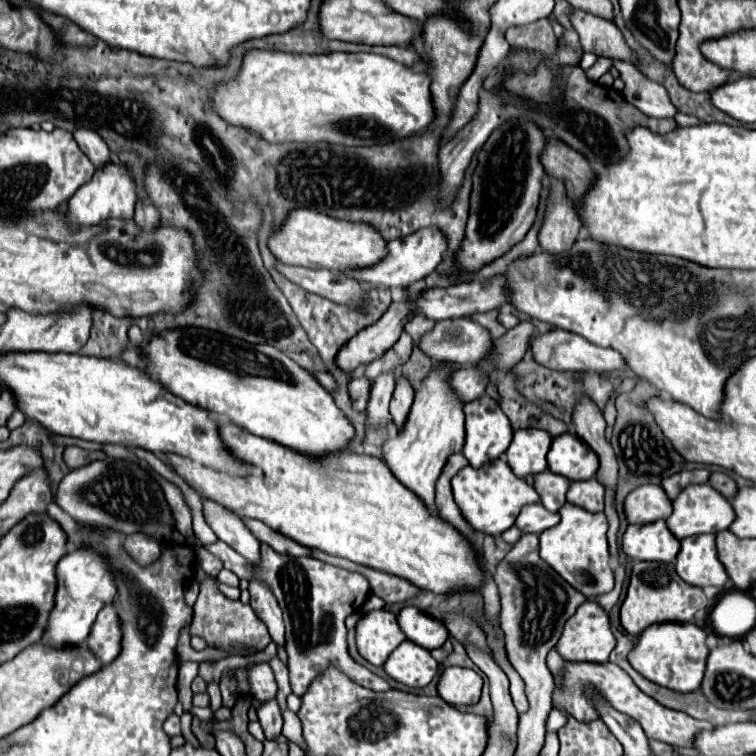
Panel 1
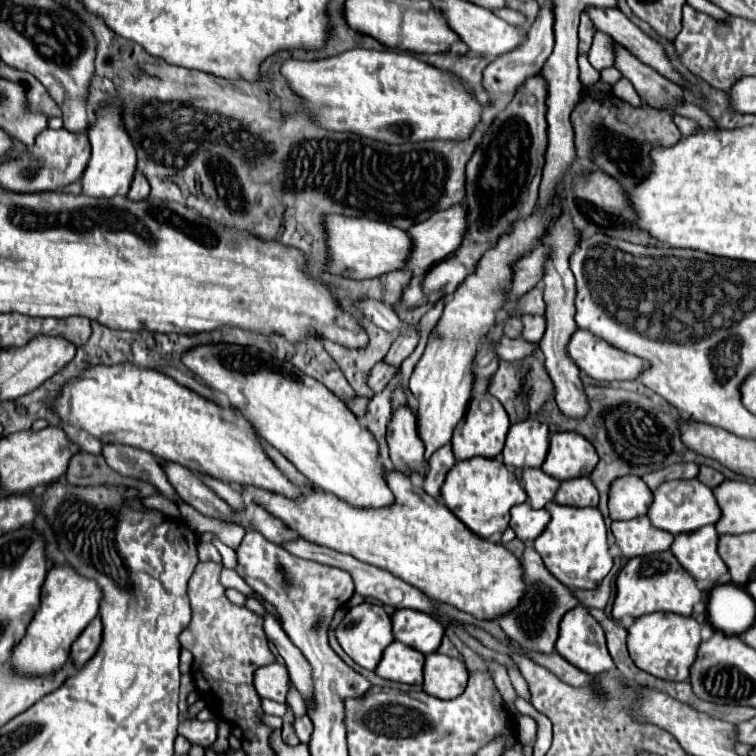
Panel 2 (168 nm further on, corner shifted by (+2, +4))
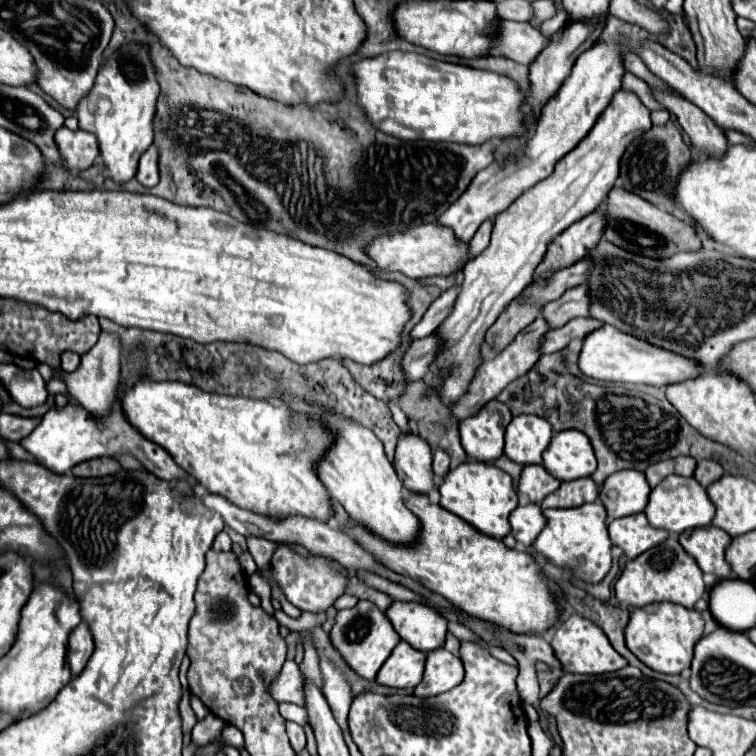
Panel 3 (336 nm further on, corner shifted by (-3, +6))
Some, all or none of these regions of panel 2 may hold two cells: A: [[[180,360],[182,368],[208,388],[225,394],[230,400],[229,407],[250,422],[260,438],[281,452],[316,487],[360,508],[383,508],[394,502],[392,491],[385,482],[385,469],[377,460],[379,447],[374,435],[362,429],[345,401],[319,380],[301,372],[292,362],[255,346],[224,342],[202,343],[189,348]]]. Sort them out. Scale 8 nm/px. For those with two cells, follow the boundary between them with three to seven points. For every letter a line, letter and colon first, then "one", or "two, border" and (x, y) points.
A: one

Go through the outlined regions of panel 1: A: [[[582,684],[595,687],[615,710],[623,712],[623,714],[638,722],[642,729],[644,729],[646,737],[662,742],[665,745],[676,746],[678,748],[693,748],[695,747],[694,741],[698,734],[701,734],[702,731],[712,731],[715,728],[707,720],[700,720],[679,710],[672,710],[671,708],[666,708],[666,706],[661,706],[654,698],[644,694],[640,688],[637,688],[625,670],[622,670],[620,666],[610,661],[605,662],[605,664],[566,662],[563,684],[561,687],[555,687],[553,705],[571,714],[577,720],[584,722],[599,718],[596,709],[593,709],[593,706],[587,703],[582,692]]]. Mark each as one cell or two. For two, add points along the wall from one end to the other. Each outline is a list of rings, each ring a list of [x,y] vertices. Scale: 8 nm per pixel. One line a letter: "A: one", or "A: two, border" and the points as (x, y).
A: one

